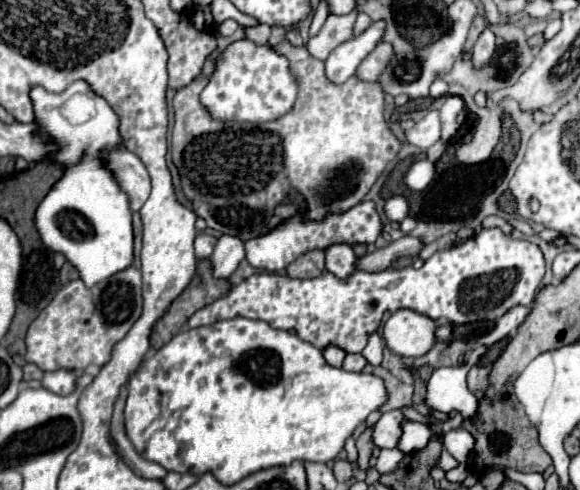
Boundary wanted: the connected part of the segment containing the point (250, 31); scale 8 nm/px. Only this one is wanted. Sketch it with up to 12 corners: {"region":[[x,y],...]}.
{"region":[[245,26],[249,40],[267,44],[269,26]]}

